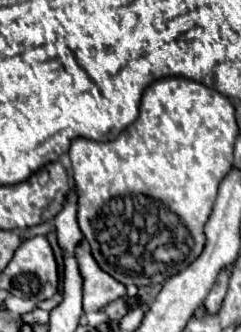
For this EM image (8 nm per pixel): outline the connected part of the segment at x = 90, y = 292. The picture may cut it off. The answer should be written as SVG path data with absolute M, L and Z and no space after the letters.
M82 241L76 255L80 261L80 273L84 277L84 313L98 313L112 301L126 295L126 287L96 265L86 241Z

